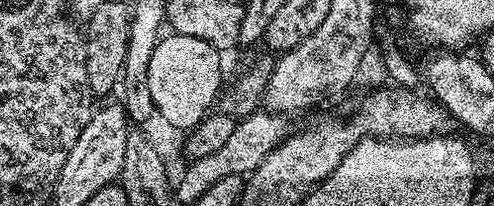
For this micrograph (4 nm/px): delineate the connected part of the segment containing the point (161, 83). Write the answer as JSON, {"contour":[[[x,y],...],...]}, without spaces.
{"contour":[[[169,33],[163,35],[154,46],[152,59],[149,61],[148,76],[146,77],[146,91],[151,96],[155,113],[168,125],[186,132],[201,122],[215,105],[221,93],[222,82],[222,54],[206,40],[183,34]]]}

